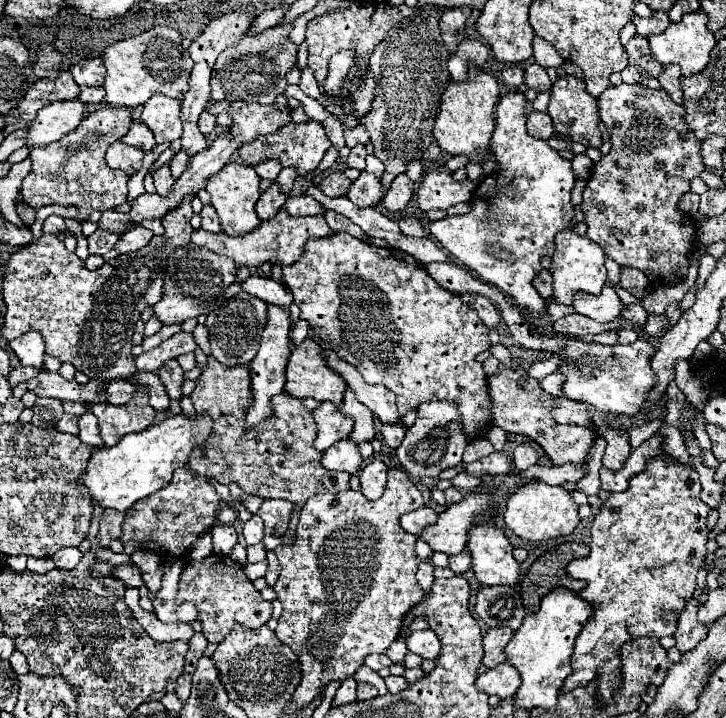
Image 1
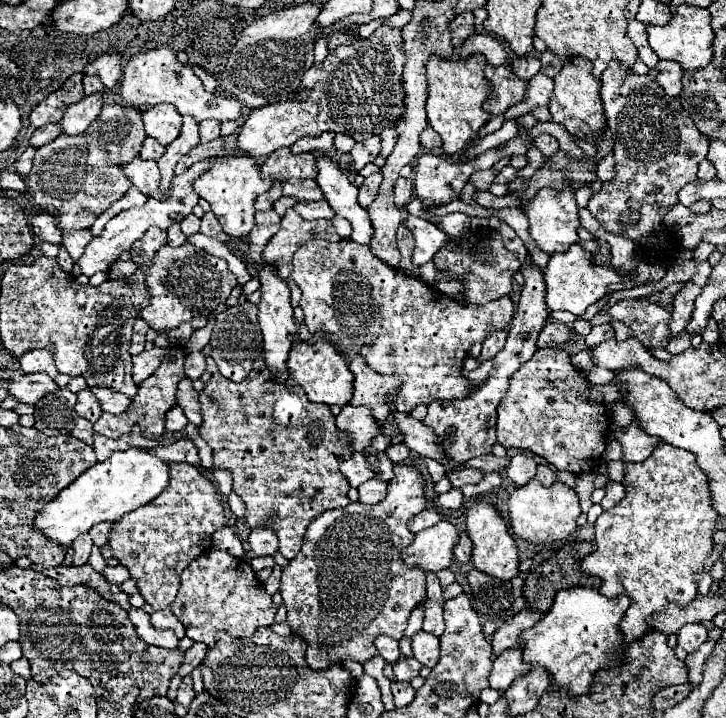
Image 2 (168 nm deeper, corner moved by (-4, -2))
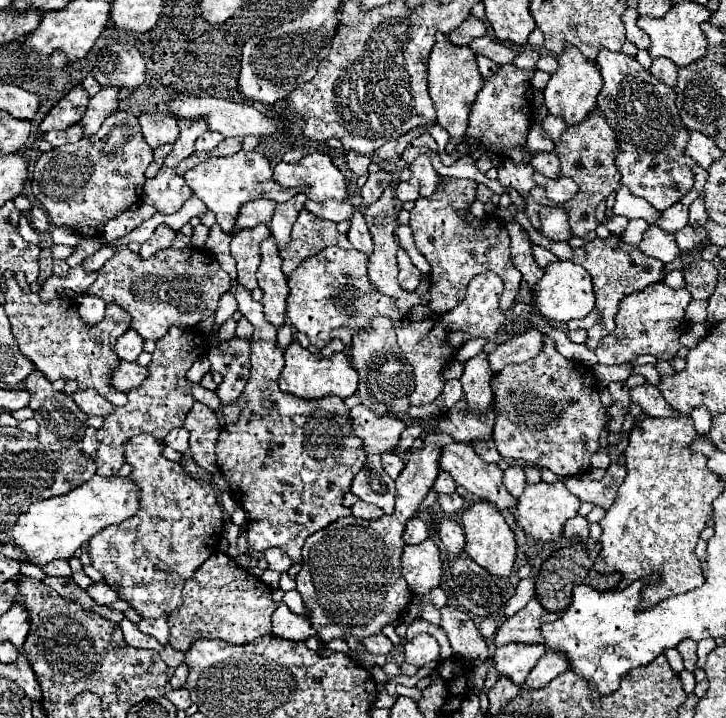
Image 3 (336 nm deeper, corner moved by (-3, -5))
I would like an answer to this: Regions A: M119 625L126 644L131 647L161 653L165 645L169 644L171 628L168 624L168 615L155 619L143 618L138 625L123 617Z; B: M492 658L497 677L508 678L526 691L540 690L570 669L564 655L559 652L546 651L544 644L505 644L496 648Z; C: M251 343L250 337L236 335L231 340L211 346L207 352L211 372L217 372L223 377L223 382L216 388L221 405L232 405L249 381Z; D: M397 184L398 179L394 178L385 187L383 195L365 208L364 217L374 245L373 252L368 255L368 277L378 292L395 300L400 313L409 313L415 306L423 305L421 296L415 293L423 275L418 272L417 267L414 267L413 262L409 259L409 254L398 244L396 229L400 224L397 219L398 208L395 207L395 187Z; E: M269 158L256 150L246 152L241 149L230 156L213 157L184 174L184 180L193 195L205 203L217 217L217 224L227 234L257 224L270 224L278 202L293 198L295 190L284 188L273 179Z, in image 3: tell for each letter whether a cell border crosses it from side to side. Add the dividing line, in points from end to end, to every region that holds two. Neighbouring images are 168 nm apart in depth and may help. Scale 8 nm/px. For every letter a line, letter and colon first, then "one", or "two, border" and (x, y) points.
A: two, border (138, 625), (145, 634), (151, 635), (163, 647)
B: two, border (546, 651), (528, 672), (522, 686)
C: one
D: two, border (399, 246), (395, 252), (397, 280), (403, 289), (414, 292)
E: two, border (276, 203), (268, 198), (249, 200), (237, 213), (234, 230)

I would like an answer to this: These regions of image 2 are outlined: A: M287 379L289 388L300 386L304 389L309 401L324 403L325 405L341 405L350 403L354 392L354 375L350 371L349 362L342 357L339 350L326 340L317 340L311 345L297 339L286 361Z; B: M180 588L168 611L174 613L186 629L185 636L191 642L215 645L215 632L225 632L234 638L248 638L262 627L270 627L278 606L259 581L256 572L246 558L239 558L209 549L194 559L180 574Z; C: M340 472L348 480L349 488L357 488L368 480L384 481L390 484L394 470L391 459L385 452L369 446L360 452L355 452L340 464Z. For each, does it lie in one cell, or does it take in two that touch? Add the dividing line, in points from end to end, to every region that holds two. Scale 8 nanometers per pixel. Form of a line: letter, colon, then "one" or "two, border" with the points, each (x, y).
A: one
B: one
C: one

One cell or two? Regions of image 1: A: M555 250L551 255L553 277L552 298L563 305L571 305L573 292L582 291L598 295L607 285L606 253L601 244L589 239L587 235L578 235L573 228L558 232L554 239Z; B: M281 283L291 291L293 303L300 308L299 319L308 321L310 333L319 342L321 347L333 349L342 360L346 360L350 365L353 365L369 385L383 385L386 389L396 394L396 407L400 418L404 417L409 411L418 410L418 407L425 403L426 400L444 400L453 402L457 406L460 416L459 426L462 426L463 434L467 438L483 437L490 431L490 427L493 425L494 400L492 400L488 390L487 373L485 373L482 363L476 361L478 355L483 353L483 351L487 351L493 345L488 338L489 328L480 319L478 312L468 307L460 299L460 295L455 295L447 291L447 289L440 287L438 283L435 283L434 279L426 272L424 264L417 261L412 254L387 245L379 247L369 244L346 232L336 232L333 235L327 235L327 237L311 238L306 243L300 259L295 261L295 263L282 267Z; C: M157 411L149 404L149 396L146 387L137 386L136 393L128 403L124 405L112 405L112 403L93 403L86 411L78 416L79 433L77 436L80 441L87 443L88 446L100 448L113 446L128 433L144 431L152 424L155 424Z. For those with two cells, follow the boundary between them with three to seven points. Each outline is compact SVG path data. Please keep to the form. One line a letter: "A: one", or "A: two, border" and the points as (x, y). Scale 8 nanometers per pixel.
A: one
B: one
C: two, border (90, 407), (97, 420), (98, 434), (103, 445)

